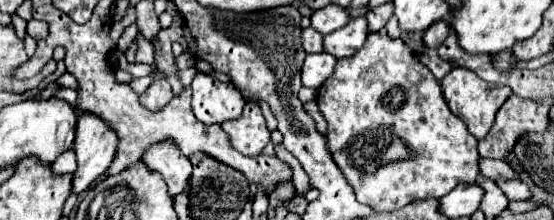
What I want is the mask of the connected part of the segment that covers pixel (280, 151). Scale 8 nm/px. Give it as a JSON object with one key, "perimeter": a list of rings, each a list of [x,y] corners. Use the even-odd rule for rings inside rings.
{"perimeter":[[[282,144],[274,146],[276,156],[287,163],[290,168],[292,169],[293,176],[292,181],[296,188],[296,192],[299,195],[303,195],[307,193],[310,189],[312,189],[309,178],[302,168],[299,161],[290,153],[288,152]]]}

